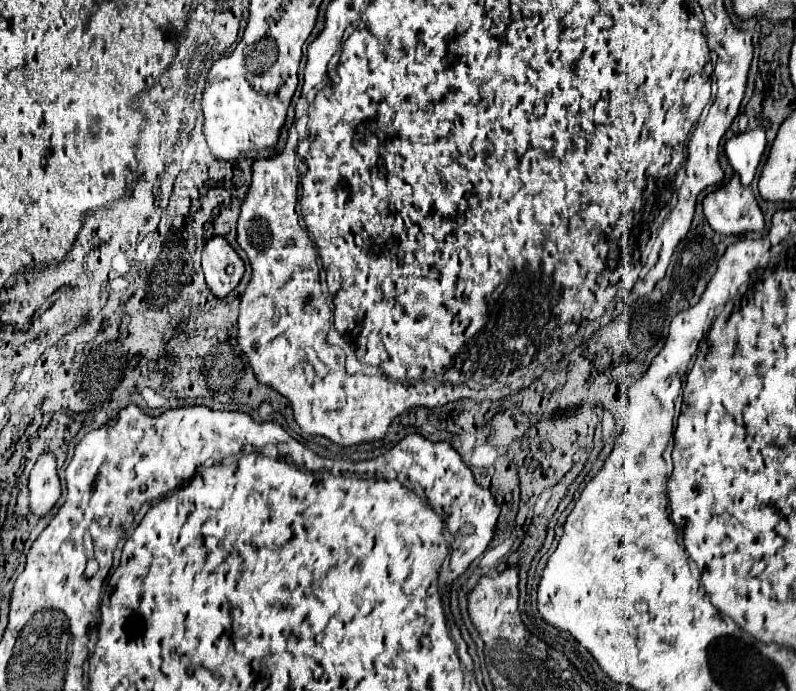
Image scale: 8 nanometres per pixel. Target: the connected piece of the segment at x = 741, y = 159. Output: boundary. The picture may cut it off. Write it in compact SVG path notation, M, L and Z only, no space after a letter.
M762 128L744 132L744 134L736 134L732 136L726 146L724 146L724 154L726 160L732 168L732 172L740 178L742 186L750 186L756 168L762 160L766 148L766 134Z

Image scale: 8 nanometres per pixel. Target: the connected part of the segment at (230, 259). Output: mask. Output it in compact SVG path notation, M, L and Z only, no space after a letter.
M214 236L204 246L202 270L212 294L226 298L244 276L244 262L222 236Z

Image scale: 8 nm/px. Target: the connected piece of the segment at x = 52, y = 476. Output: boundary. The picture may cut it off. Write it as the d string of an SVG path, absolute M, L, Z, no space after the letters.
M42 454L36 466L32 468L28 496L30 496L30 514L34 514L36 518L44 518L46 514L50 514L54 504L58 502L60 478L52 454Z

